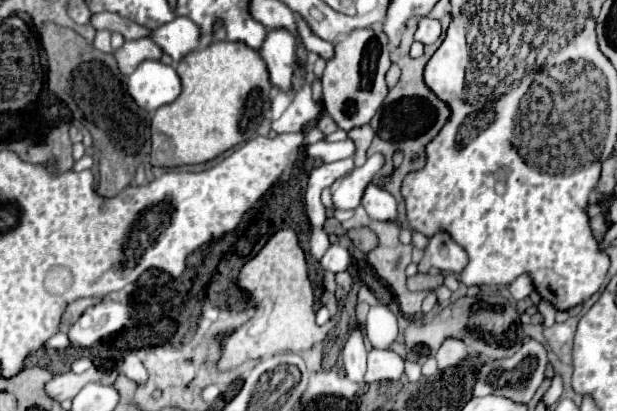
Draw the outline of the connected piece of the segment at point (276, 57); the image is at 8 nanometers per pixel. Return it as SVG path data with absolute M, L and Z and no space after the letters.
M269 30L259 50L263 56L269 80L283 92L291 90L291 76L295 68L295 38L287 30Z

